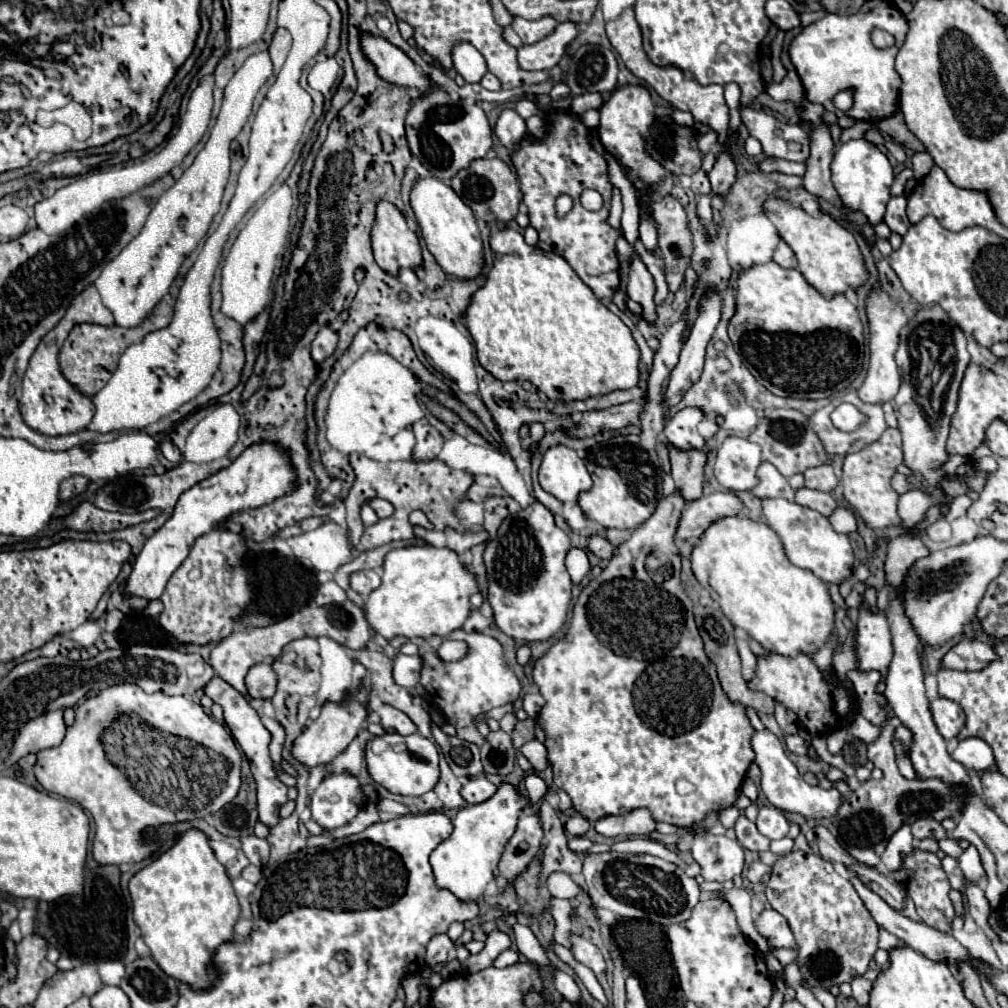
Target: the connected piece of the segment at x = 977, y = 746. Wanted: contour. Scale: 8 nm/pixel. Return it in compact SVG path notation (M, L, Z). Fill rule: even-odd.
M977 737L959 741L957 749L953 751L953 759L959 761L963 767L975 769L975 771L995 769L993 749L983 739L977 739Z

